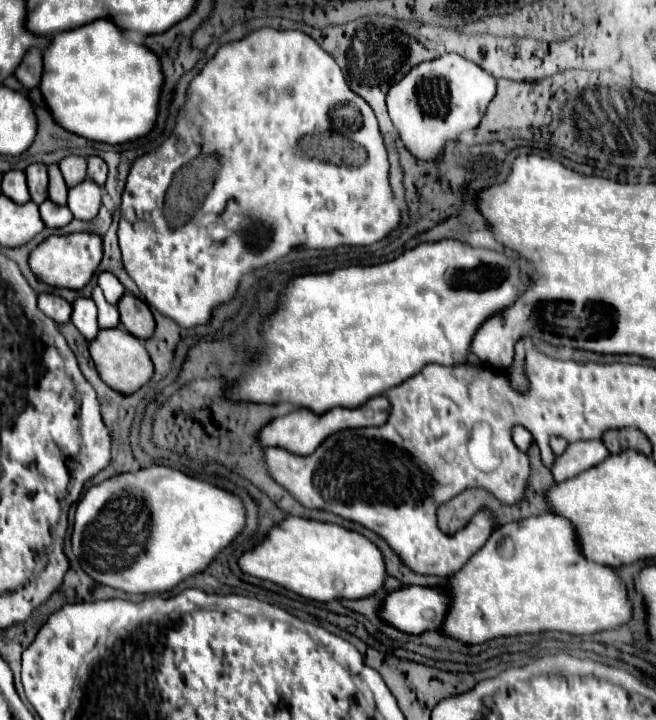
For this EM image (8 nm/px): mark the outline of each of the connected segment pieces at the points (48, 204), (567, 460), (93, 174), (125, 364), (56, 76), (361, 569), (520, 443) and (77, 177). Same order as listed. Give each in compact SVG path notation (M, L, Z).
M44 200L40 204L40 216L48 228L62 228L74 218L66 206L58 206L52 200Z
M601 440L578 441L568 444L568 448L556 456L552 462L552 476L556 482L568 480L603 461L609 452Z
M90 156L88 158L88 178L94 180L98 186L104 186L106 176L108 176L106 162L102 158L98 158L98 156Z
M122 326L100 330L100 334L90 342L90 356L96 364L96 370L100 378L120 394L132 394L138 388L142 388L152 378L152 360L144 348L144 342L136 336L132 336Z
M108 20L56 34L42 52L42 98L58 126L94 142L122 144L148 134L162 88L160 60L142 44L124 40Z
M288 516L280 524L272 526L258 546L238 558L238 566L244 574L274 582L316 602L366 598L380 590L386 580L380 550L362 534L338 524L314 522L296 516Z
M516 426L516 428L512 428L512 442L514 442L522 452L526 452L526 450L530 448L530 444L532 444L532 436L528 436L526 428Z
M66 156L64 160L60 160L60 170L62 176L68 184L68 188L80 184L82 180L86 180L86 158L82 156Z

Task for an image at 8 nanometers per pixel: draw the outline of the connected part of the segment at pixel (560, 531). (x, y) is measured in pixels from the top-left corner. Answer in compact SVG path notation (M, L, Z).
M556 514L496 528L482 550L448 578L444 590L450 596L450 610L440 632L462 644L536 632L594 634L618 628L632 614L616 570L588 562L578 550L574 528Z

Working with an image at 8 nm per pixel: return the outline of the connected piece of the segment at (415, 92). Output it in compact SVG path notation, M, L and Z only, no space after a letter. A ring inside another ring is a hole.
M446 54L414 66L388 90L386 104L404 146L420 160L436 160L448 140L454 140L462 130L472 130L480 124L494 94L496 80L492 74L458 54Z

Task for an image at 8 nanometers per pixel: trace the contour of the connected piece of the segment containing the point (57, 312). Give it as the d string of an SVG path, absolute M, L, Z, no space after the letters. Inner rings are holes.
M40 294L38 296L38 308L48 316L52 318L56 324L64 324L64 322L70 322L70 304L60 298L60 296L54 296L54 294Z

